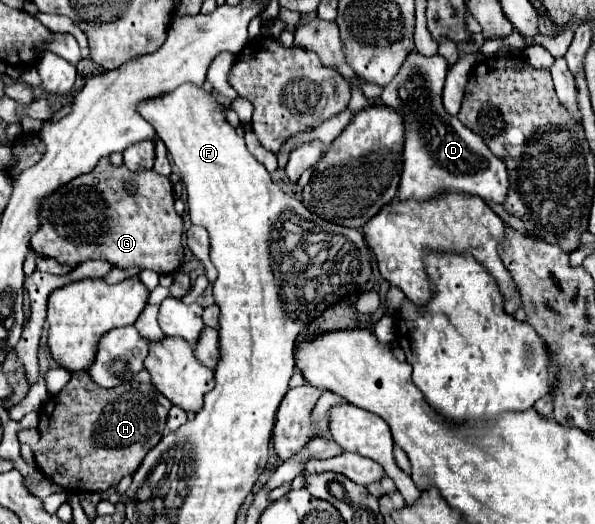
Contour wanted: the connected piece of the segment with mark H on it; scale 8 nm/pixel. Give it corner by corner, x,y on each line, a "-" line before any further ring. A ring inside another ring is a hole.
86,371
72,373
68,385
56,397
52,397
52,401
40,407
40,423
38,423
40,443
34,449
36,463
52,483
66,485
74,493
96,491
96,489
106,491
110,485
120,483
124,475
132,475
142,463
144,455
152,447
156,447
156,443
162,439
170,407
172,403
152,383
132,381
104,389
92,383

